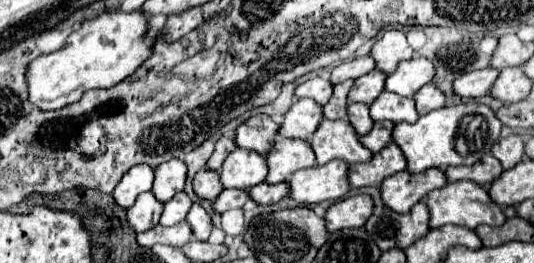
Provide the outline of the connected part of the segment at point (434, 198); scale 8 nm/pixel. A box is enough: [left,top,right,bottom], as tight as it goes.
[425,181,505,229]

